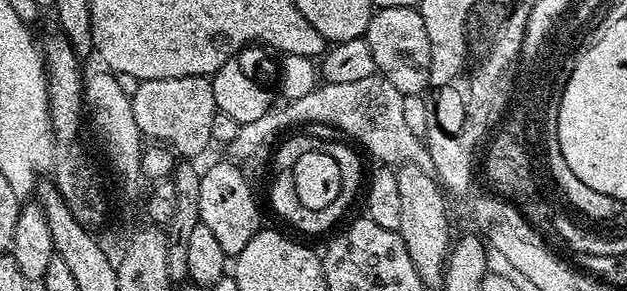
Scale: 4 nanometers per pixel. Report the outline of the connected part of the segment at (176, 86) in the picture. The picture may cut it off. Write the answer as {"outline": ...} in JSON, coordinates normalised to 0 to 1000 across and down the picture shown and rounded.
{"outline":[[[327,261],[225,275],[209,340],[217,430],[231,474],[265,495],[297,546],[313,543],[330,505],[348,392],[338,299]]]}

